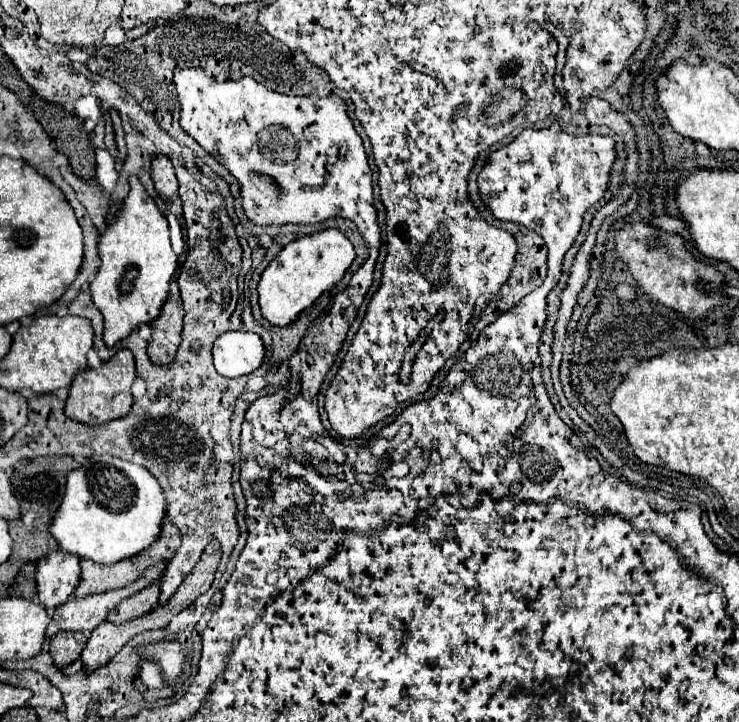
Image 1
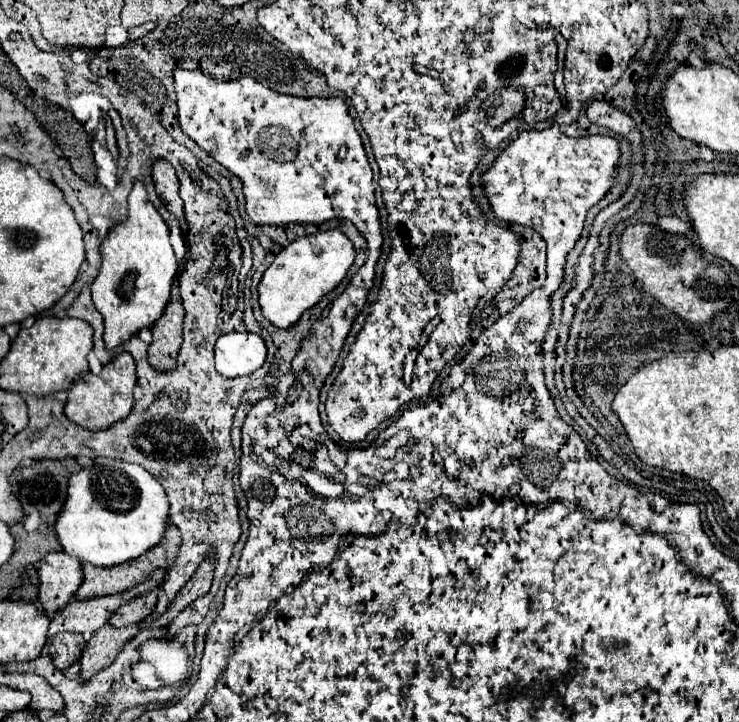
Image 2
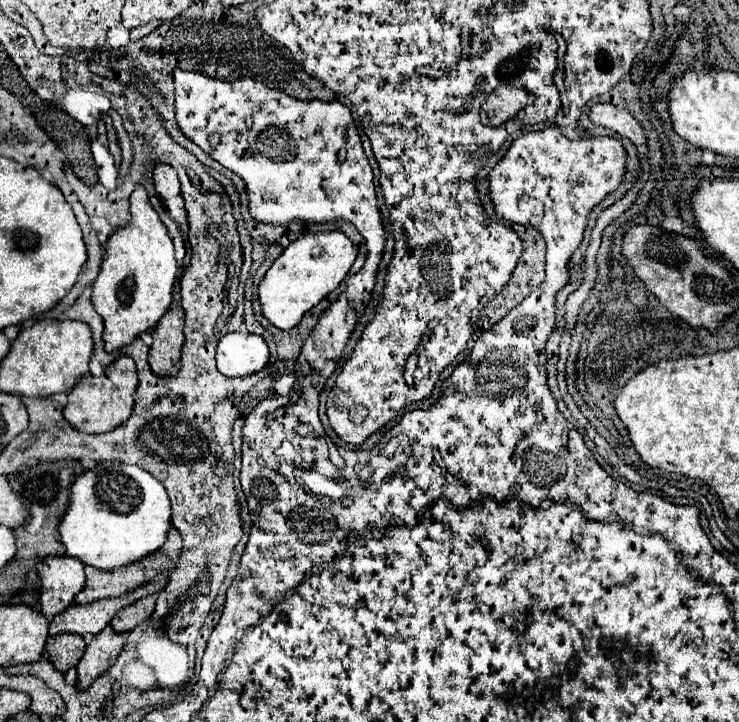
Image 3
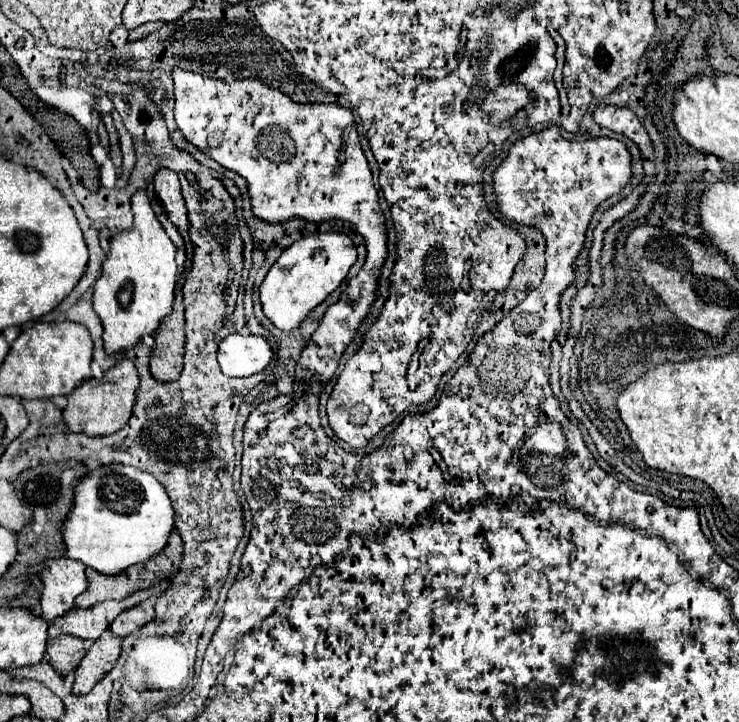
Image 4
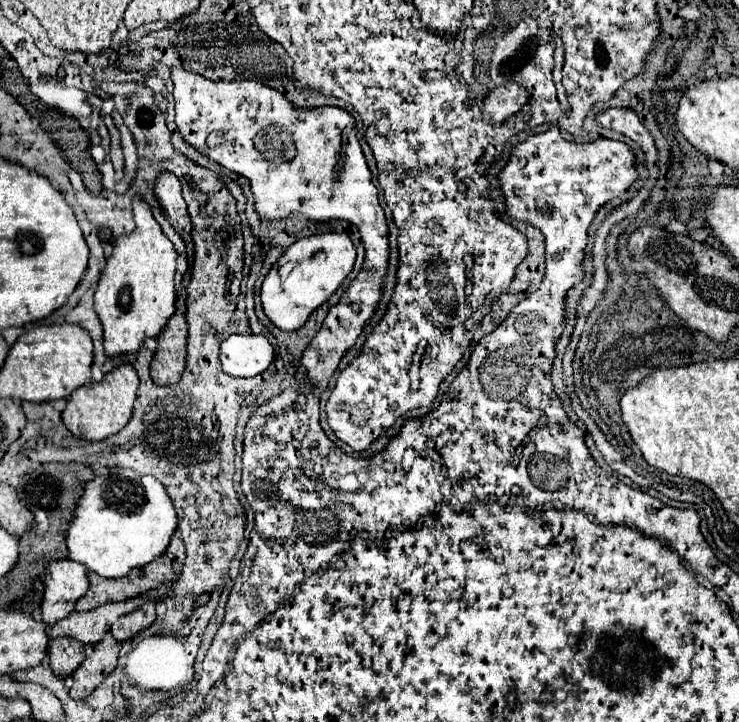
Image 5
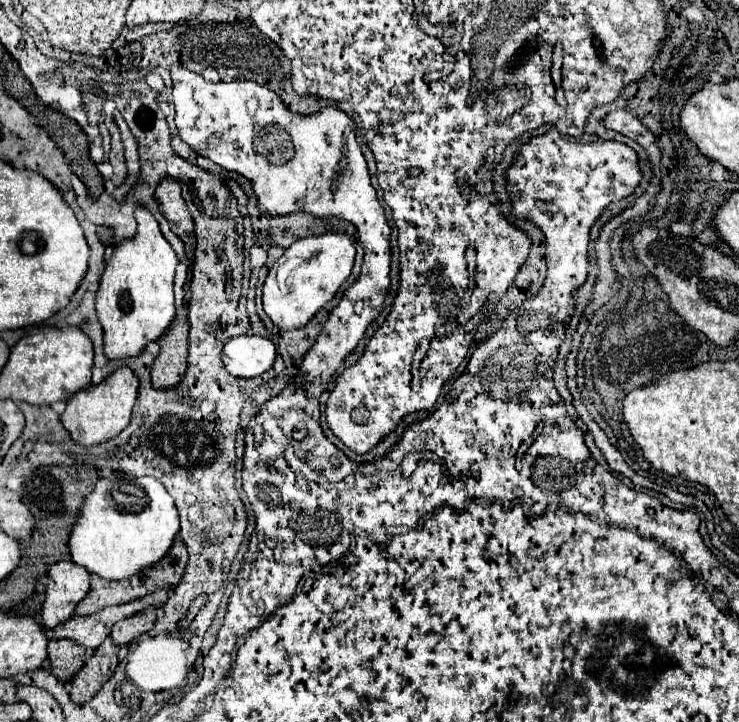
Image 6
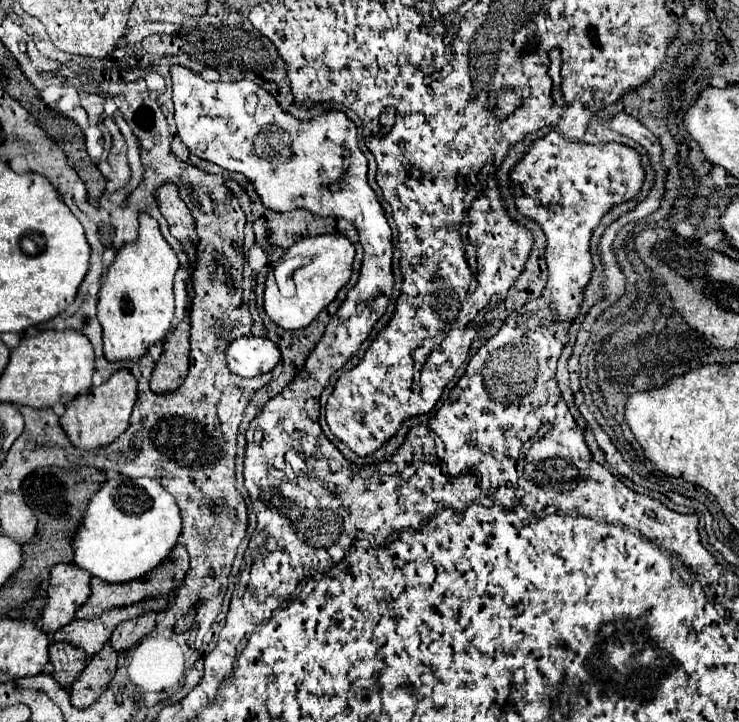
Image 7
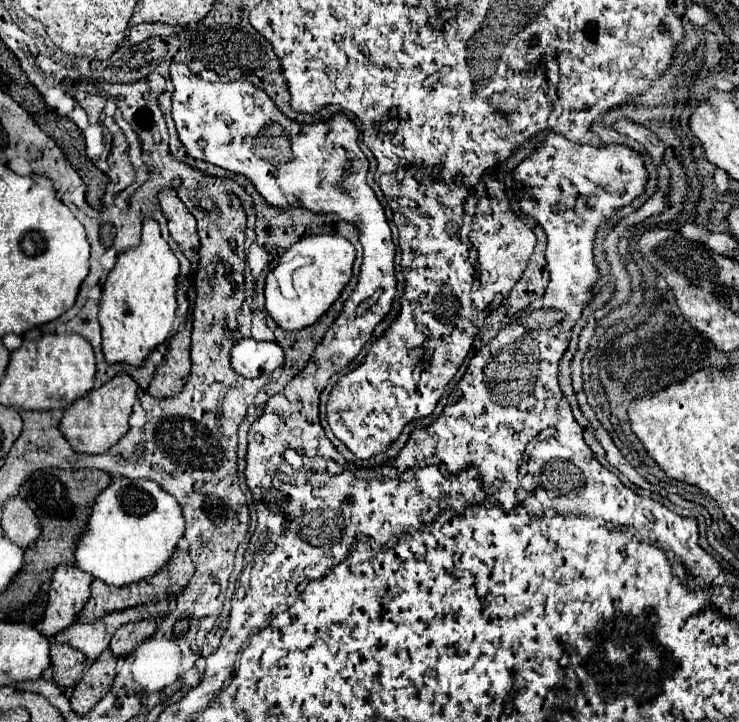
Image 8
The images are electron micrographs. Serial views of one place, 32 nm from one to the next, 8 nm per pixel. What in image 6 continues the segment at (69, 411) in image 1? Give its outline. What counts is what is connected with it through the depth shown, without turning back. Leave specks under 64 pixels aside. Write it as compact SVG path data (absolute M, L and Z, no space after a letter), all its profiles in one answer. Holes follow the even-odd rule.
M120 366L108 378L104 378L100 384L90 384L88 388L82 388L82 392L72 394L60 420L62 420L64 428L70 432L72 440L76 440L84 446L106 442L128 426L132 406L136 402L136 394L138 394L136 374L132 372L132 368Z

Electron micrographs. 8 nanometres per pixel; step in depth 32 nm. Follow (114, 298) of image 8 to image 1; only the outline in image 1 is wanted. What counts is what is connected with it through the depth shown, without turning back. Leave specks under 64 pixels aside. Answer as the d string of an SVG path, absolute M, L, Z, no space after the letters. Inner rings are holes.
M130 176L130 192L124 198L120 216L112 216L100 234L98 256L102 264L90 284L90 292L92 302L104 316L104 342L112 348L138 324L152 322L158 316L168 296L170 278L178 268L168 222L136 176Z

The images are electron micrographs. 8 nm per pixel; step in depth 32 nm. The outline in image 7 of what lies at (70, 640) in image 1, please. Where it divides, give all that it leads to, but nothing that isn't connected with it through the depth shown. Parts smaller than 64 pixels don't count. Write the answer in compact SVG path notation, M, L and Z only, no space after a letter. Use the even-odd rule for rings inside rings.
M52 642L48 646L50 662L54 664L54 680L68 688L86 666L86 652L68 642Z

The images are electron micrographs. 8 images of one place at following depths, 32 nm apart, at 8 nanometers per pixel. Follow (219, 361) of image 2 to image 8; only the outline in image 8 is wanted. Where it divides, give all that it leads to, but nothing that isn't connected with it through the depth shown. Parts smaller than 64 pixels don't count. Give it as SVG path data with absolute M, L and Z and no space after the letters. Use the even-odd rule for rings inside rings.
M242 338L230 350L230 364L244 378L258 378L284 364L284 350L276 342Z

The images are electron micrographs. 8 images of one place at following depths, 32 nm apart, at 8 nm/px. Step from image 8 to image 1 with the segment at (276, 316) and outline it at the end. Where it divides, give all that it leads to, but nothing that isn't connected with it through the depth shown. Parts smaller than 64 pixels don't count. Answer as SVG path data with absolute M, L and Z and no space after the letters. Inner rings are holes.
M328 228L322 232L314 232L310 236L292 240L268 264L268 268L262 272L262 278L258 282L262 316L272 326L288 326L322 292L330 290L334 284L342 280L354 256L356 256L354 246L338 228Z

